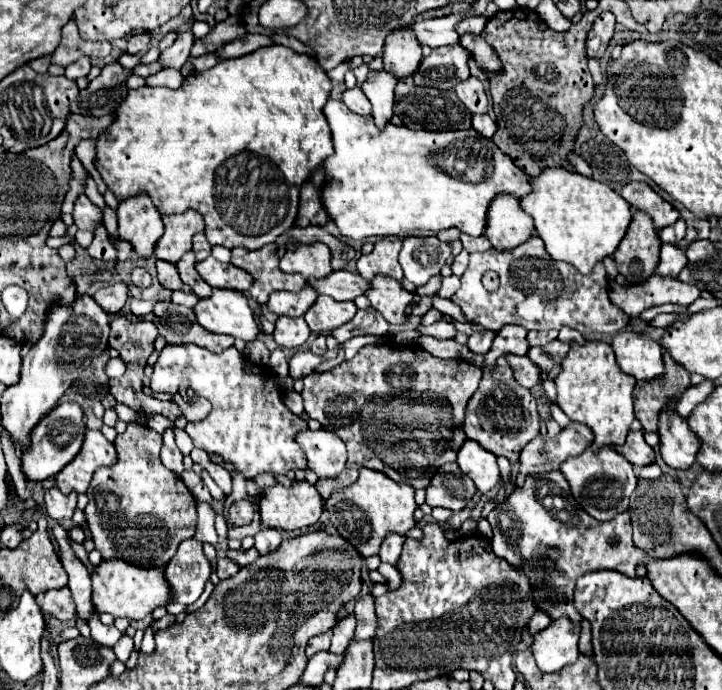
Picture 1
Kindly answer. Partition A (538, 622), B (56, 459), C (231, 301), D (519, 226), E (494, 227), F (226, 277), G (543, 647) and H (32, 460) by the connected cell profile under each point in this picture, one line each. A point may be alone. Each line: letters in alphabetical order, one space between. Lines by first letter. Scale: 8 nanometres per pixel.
A
B H
C
D E
F
G

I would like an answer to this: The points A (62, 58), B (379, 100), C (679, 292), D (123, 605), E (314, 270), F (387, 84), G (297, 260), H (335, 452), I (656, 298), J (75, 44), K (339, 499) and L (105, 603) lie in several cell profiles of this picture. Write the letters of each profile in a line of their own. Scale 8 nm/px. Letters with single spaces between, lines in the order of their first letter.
A J
B F
C I
D L
E G
H
K

